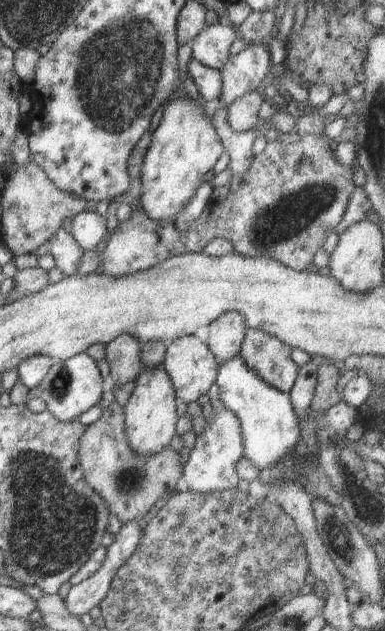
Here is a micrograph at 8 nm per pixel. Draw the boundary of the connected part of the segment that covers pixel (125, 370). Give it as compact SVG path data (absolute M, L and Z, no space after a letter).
M121 335L104 347L115 388L135 382L143 371L141 345L131 335Z

